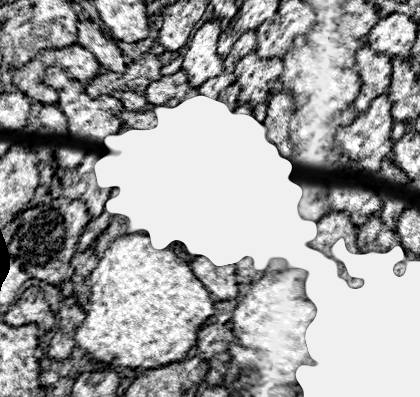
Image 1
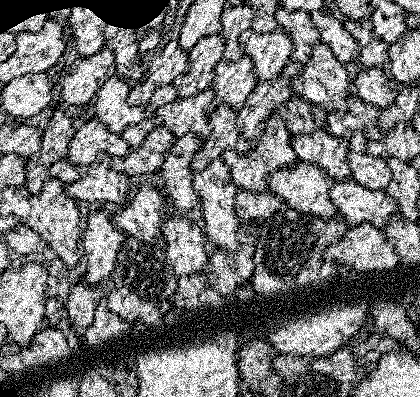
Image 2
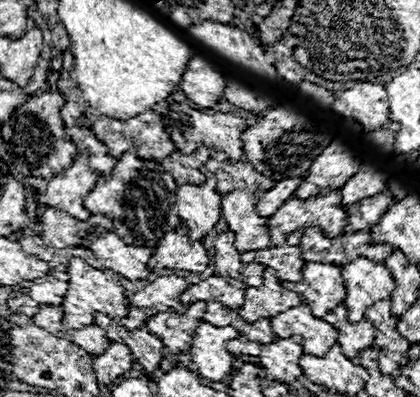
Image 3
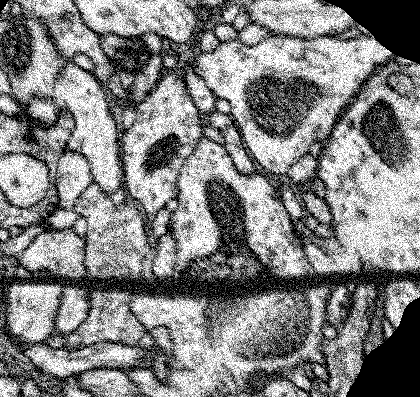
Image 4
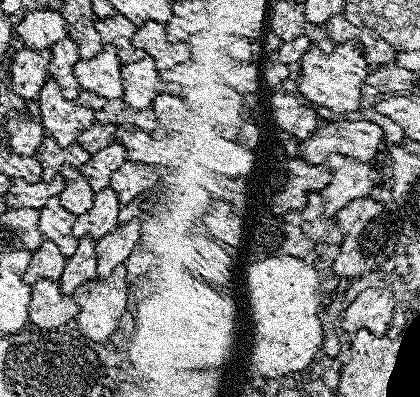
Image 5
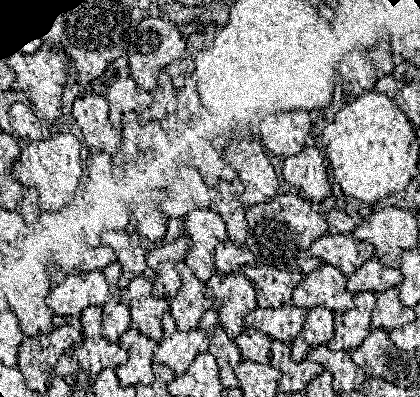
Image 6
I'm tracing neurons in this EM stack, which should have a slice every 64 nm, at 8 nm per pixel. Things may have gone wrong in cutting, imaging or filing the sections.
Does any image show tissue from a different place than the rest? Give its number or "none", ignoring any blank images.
4

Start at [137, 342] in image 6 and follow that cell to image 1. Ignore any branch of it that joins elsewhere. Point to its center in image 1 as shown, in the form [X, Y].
[273, 39]

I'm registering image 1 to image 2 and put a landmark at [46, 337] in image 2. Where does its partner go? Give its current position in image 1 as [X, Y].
[26, 155]

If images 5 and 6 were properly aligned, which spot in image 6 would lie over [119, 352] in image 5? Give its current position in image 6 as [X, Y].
[408, 194]

